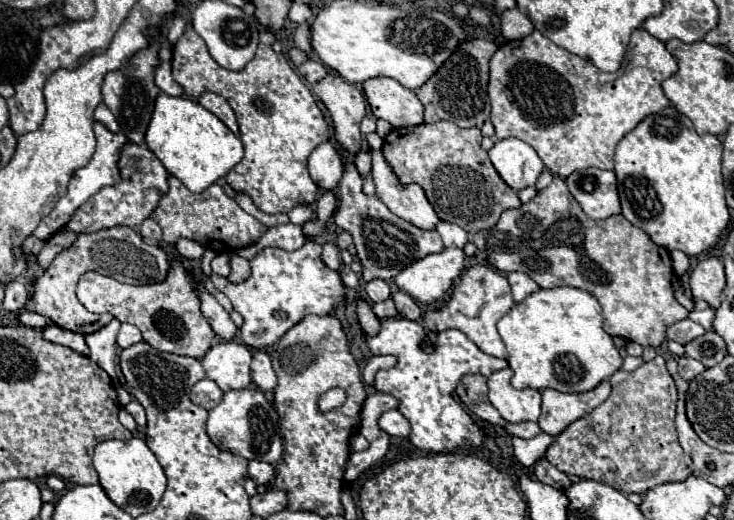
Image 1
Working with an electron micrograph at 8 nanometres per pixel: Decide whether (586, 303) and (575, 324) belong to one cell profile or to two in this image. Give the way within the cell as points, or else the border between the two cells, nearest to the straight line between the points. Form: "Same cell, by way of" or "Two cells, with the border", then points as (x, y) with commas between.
Same cell, by way of (575, 317)

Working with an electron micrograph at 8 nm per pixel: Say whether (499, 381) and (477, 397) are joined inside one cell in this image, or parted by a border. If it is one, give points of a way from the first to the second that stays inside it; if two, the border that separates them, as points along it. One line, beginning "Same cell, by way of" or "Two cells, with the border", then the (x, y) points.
Two cells, with the border (487, 378), (489, 401), (508, 423)

